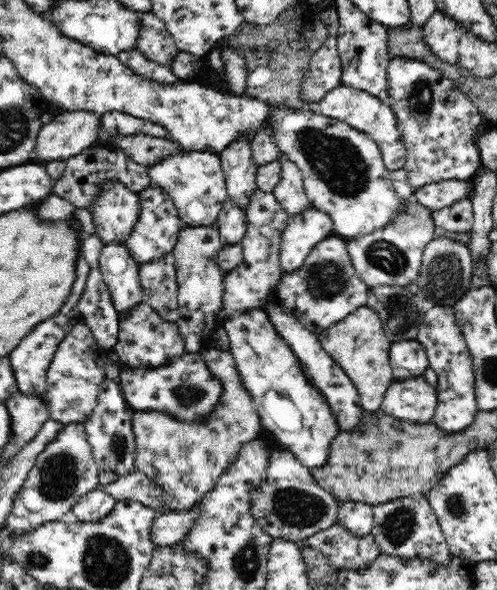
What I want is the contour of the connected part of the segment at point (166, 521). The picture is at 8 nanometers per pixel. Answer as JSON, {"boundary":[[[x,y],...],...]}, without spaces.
{"boundary":[[[200,501],[189,511],[157,514],[150,527],[150,540],[154,547],[173,547],[182,542],[200,514]]]}

